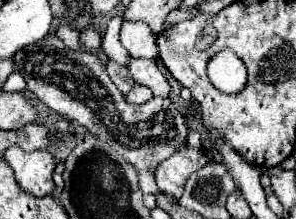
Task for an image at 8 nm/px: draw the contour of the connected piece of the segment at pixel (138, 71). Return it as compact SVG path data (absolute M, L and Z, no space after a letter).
M129 58L127 60L127 70L131 74L131 78L139 84L145 84L153 90L153 96L159 98L167 98L169 96L169 82L165 78L165 74L159 70L155 60L145 60L145 58Z

